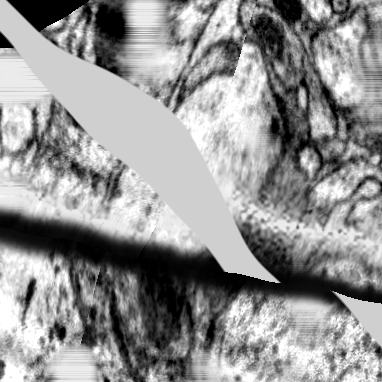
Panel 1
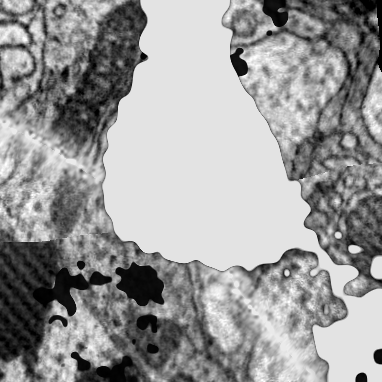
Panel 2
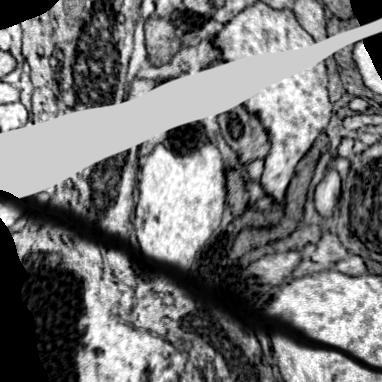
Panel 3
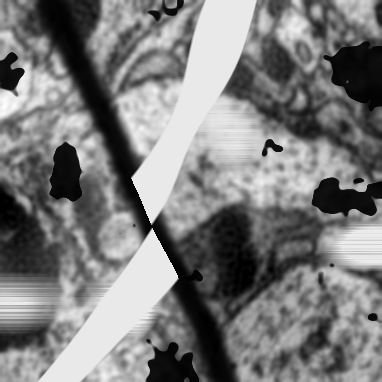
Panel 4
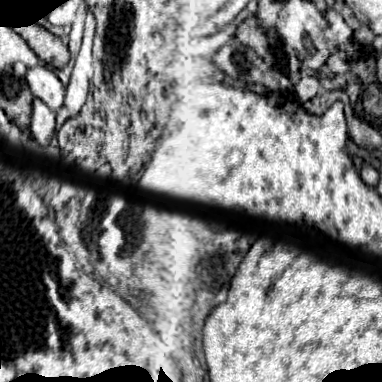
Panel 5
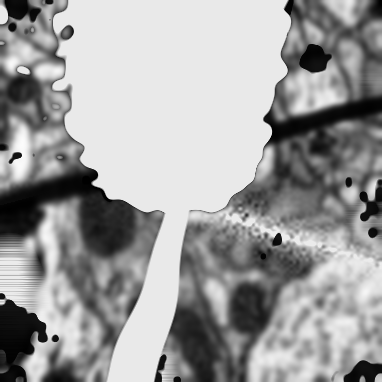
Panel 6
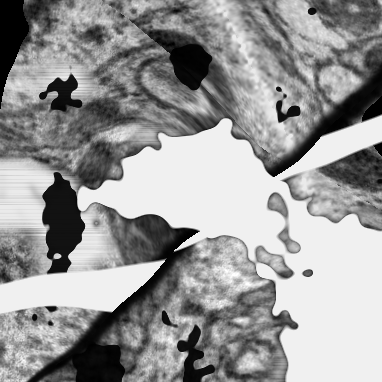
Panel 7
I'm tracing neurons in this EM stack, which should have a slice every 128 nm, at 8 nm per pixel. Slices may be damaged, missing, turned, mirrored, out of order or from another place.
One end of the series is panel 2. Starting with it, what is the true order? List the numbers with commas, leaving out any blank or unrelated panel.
2, 3, 6, 1, 7, 4, 5

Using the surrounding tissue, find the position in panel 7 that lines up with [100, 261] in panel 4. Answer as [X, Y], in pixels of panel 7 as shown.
[147, 62]

